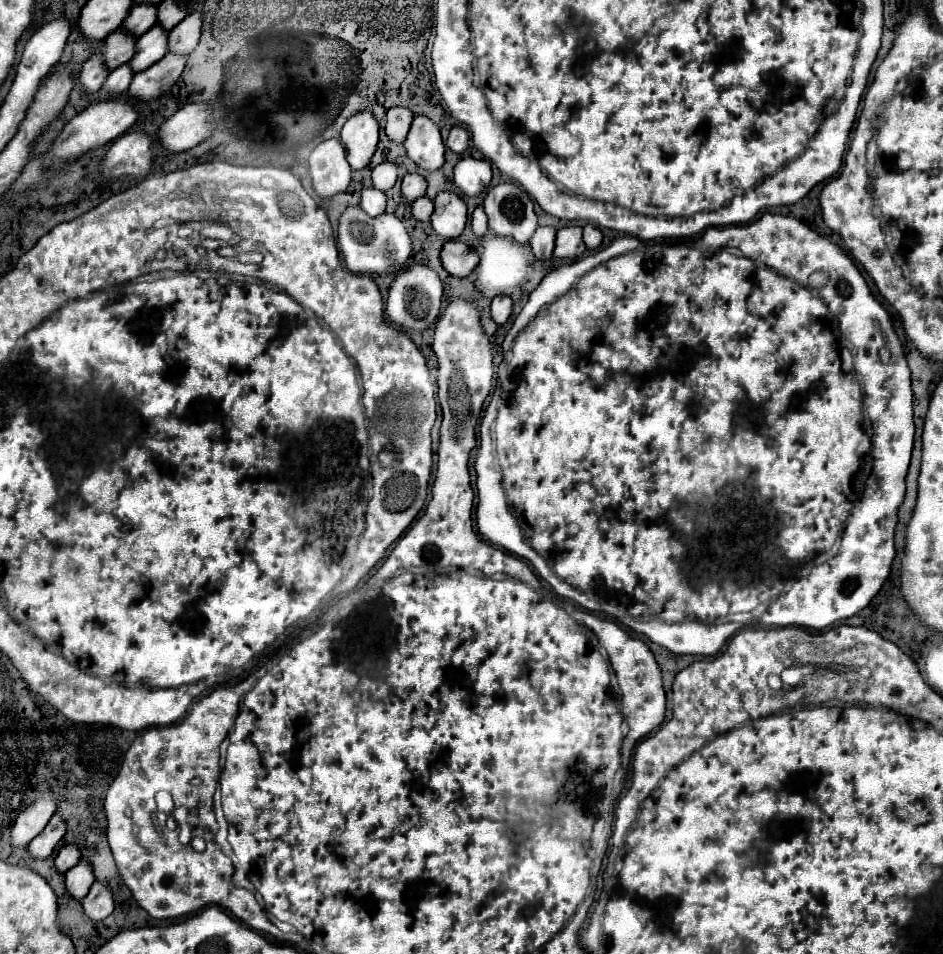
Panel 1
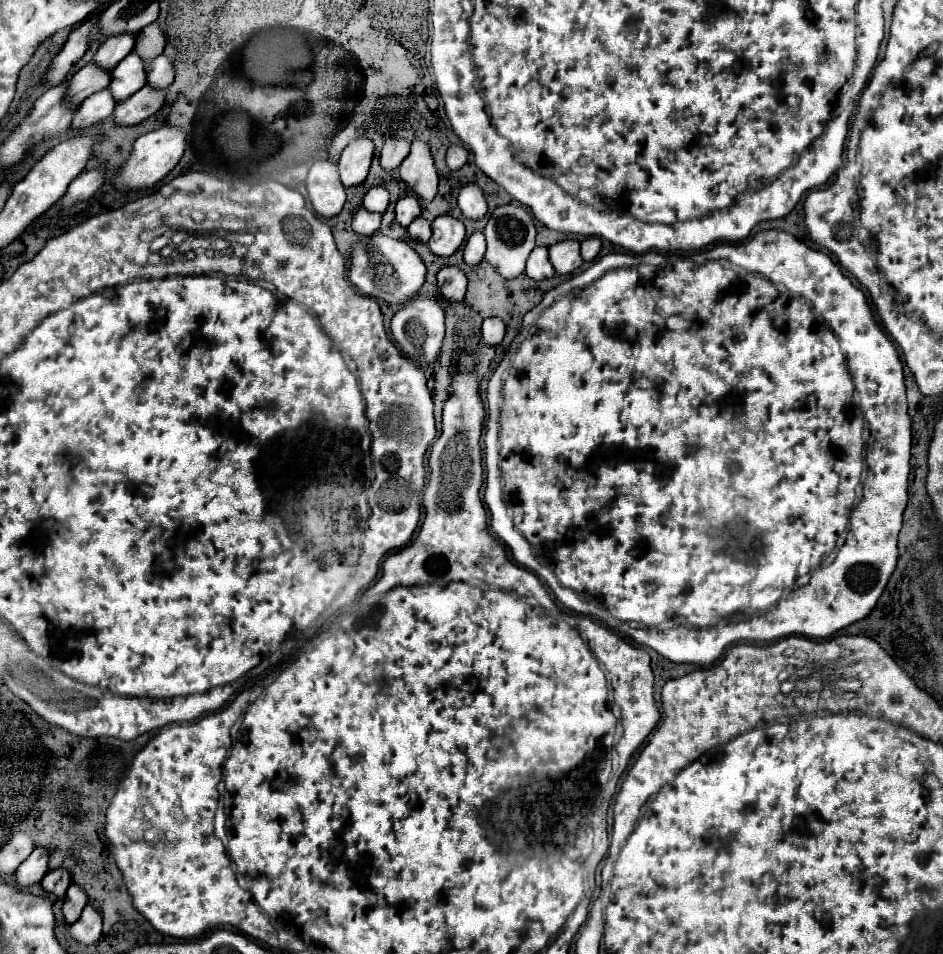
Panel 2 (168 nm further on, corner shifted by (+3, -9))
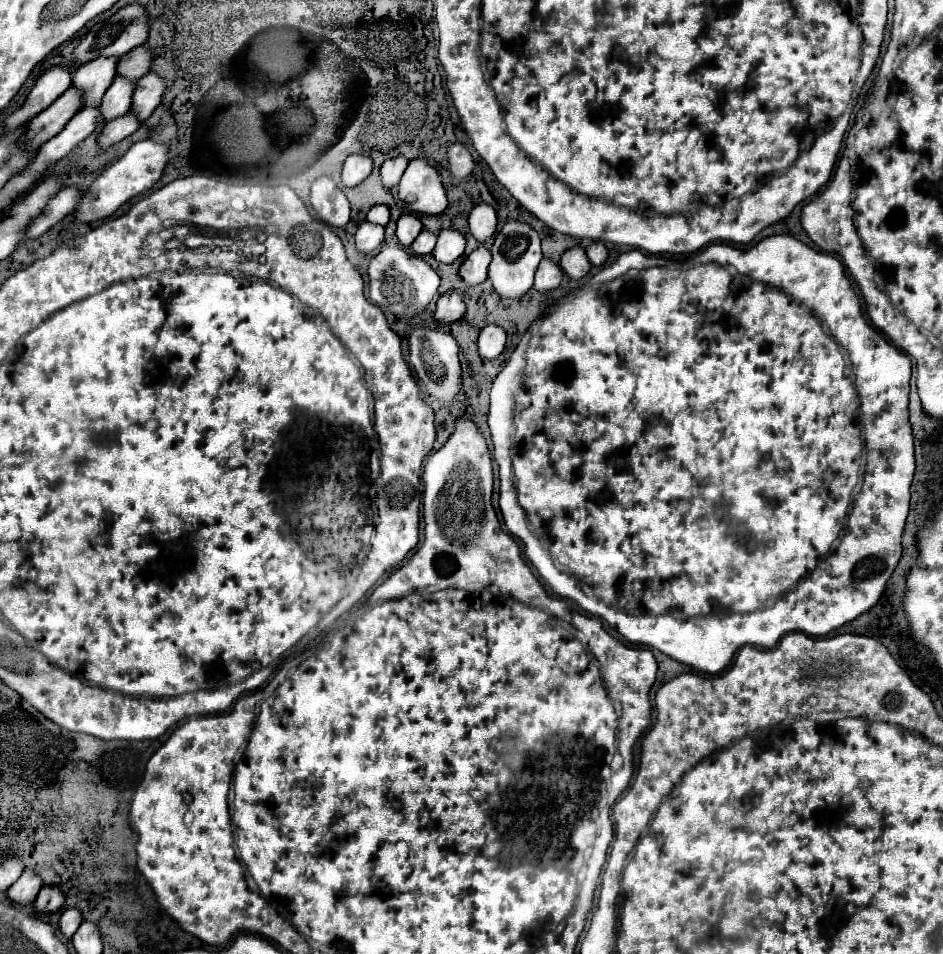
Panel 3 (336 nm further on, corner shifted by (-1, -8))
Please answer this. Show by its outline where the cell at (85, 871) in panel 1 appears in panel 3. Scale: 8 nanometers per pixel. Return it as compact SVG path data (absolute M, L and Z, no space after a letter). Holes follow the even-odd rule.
M75 906L71 908L65 908L61 920L59 920L59 926L61 926L61 932L65 938L71 938L73 932L79 928L79 924L83 922L83 916L81 916L81 910L77 910Z

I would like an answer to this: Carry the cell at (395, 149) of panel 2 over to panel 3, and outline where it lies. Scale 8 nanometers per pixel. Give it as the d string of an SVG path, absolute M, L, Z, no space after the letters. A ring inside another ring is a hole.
M397 156L397 158L393 158L393 160L385 160L383 166L381 166L383 184L389 186L389 188L395 186L395 184L401 180L407 164L409 164L409 160L407 160L405 156Z

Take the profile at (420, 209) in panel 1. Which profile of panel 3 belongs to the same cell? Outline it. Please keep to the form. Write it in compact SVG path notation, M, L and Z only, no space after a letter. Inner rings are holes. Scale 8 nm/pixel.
M423 228L423 230L421 230L421 234L413 240L411 250L413 250L415 254L419 254L419 256L423 256L423 254L431 254L431 252L433 252L435 242L437 242L437 236L435 236L431 230Z

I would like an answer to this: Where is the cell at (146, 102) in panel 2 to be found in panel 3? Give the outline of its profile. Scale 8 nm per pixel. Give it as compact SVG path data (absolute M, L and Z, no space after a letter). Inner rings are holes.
M127 112L123 116L117 116L105 124L103 134L99 138L99 144L101 144L101 148L109 148L115 142L123 140L125 136L133 134L137 128L139 128L139 120L137 120L135 112Z

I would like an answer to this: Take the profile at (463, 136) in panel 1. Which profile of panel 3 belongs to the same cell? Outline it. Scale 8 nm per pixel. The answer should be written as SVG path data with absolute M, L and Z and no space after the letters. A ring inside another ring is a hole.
M455 142L455 144L449 146L447 158L449 158L449 170L451 170L451 174L455 178L469 176L471 170L473 170L473 166L475 166L469 150L463 144L459 144L459 142Z

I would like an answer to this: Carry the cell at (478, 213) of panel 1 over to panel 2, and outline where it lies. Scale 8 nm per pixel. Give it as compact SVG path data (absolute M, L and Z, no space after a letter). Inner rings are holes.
M477 231L467 239L463 247L463 261L469 267L477 267L483 261L483 255L485 255L485 237L483 233Z

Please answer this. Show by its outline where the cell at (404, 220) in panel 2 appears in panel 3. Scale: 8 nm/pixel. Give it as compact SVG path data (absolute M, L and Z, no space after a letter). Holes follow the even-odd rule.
M405 212L399 220L397 220L397 238L403 246L409 246L411 240L415 240L415 236L421 232L423 224L419 220L417 214L413 212Z

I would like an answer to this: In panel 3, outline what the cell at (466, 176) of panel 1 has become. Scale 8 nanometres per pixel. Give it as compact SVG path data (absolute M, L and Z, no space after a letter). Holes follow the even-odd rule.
M489 204L473 206L469 214L469 230L477 240L485 240L495 234L497 228L497 214Z

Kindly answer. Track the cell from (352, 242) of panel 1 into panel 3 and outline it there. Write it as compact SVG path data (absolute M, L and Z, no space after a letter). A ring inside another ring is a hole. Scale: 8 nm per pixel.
M385 244L377 252L377 256L371 258L367 276L369 276L371 302L375 302L377 306L381 306L383 310L395 316L405 316L405 318L413 318L421 314L439 288L437 272L421 256L415 256L411 250L393 244Z

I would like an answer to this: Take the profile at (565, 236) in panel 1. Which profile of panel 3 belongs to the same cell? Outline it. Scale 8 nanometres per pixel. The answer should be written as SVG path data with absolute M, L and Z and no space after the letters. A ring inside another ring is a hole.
M577 246L577 248L569 248L567 252L563 252L559 264L561 264L561 268L565 270L565 274L567 274L569 278L575 278L575 280L583 278L583 276L589 274L589 270L591 270L591 262L589 262L585 250L579 248L579 246Z

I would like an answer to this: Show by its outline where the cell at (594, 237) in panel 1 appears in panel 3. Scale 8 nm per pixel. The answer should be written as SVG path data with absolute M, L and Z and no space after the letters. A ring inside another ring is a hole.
M599 240L599 242L593 242L593 244L587 248L587 256L589 256L591 264L601 266L601 264L605 262L605 258L607 258L607 248L605 248L605 244L603 244L601 240Z

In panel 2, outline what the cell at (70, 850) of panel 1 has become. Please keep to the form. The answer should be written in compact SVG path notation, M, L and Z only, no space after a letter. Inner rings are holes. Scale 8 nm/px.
M55 869L55 871L49 871L49 873L41 879L43 891L53 893L53 895L59 897L59 899L65 897L65 891L67 891L69 885L71 885L71 875L69 875L67 869Z

